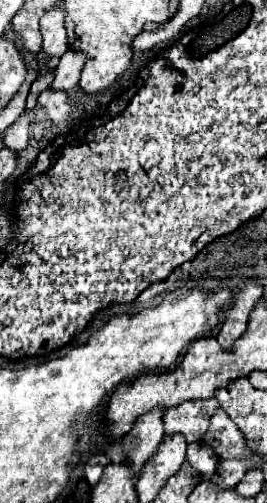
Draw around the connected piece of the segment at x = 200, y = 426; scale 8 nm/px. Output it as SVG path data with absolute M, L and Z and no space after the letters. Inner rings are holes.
M215 397L211 399L189 399L181 405L175 405L165 411L165 433L185 435L187 443L201 441L205 435L205 429L209 427L209 417L219 407Z

